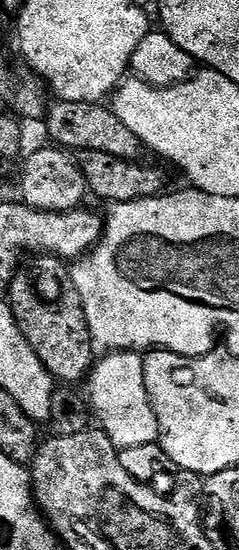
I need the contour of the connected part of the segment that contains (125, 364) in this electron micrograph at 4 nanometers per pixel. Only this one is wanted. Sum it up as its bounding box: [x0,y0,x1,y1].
[88,350,160,451]

